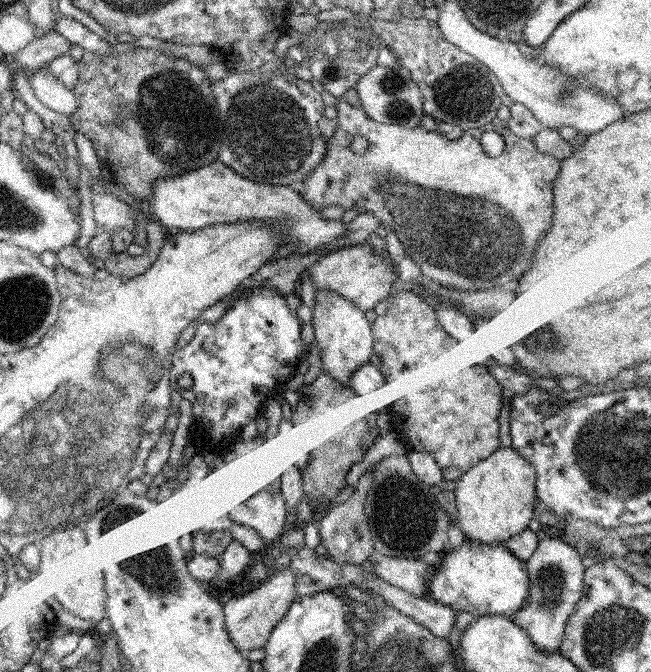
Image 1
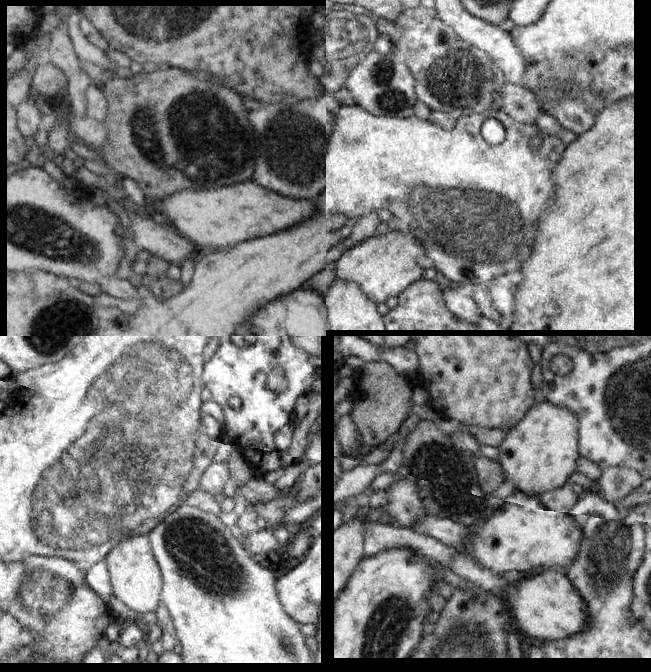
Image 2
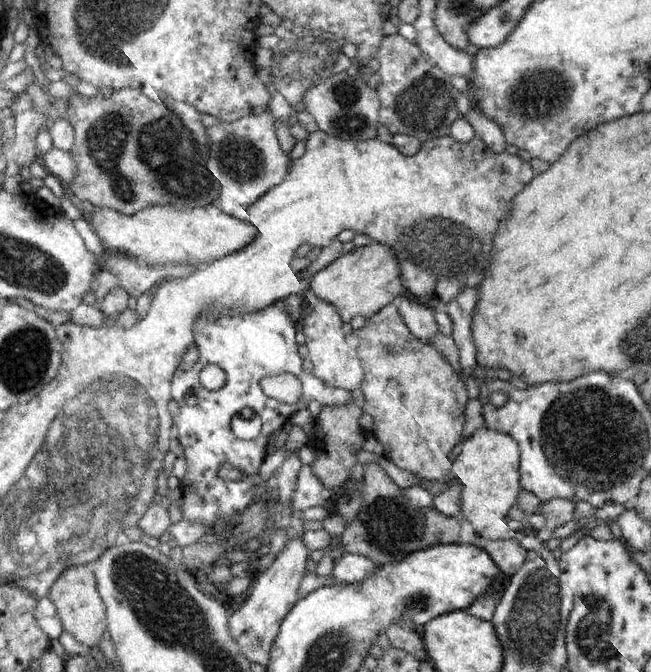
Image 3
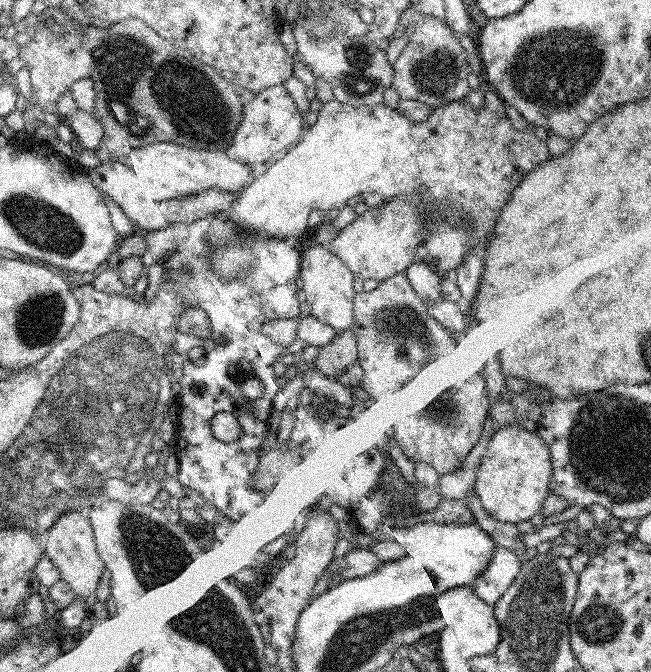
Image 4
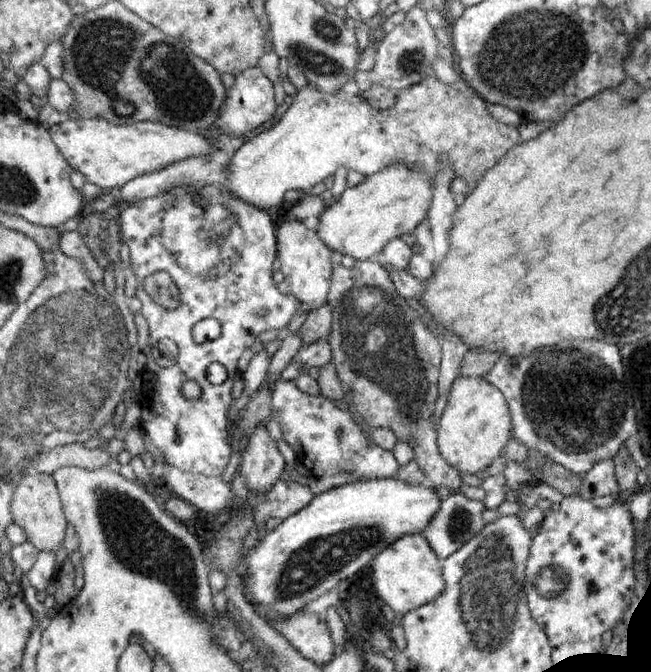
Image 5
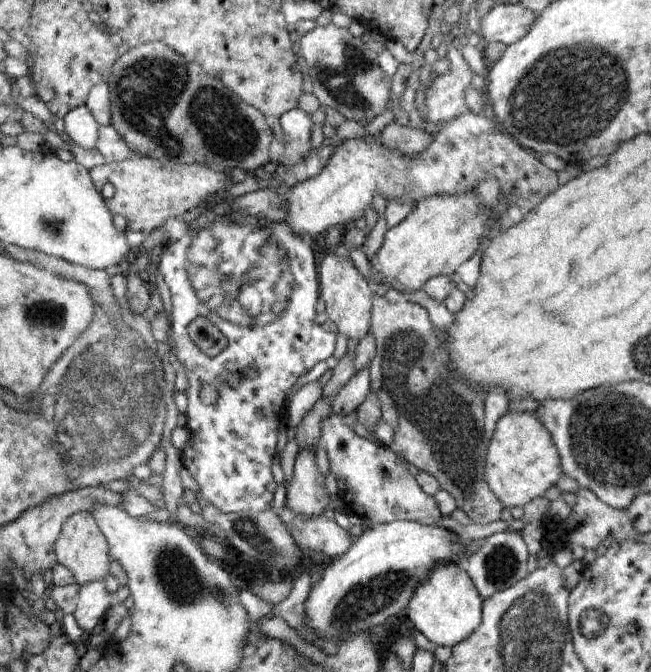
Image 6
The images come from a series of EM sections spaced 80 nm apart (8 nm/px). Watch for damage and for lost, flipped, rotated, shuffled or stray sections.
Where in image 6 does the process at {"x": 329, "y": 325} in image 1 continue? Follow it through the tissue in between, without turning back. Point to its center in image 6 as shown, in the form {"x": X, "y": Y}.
{"x": 347, "y": 295}

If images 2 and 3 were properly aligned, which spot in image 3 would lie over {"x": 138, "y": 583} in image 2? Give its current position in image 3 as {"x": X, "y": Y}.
{"x": 80, "y": 619}

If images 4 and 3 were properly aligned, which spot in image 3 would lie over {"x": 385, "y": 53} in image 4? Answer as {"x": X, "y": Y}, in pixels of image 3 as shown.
{"x": 366, "y": 88}

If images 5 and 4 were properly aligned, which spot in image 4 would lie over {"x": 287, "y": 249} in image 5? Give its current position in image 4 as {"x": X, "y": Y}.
{"x": 312, "y": 267}

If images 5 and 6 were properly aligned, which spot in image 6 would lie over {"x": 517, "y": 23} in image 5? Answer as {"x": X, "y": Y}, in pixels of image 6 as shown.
{"x": 557, "y": 63}

